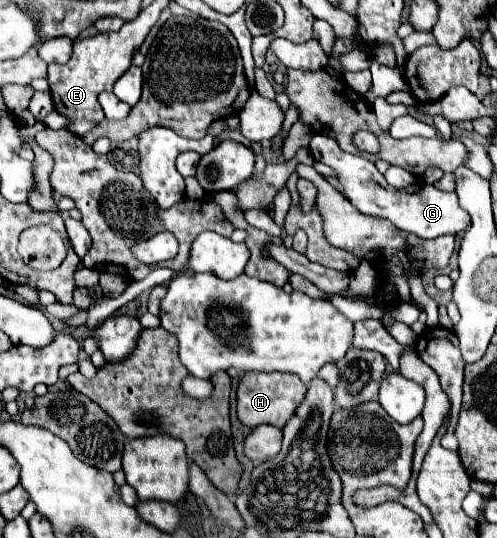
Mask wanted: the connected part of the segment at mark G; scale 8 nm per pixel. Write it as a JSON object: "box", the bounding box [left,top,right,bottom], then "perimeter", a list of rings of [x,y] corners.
{"box":[310,133,470,239],"perimeter":[[[316,133],[310,141],[310,153],[316,161],[330,165],[338,171],[338,181],[344,189],[344,197],[356,205],[356,209],[364,215],[374,215],[392,221],[398,229],[414,233],[422,239],[436,239],[440,235],[458,235],[466,231],[470,215],[458,205],[456,193],[440,191],[434,185],[418,185],[416,191],[394,189],[386,183],[384,175],[378,173],[372,161],[362,155],[352,155],[340,149],[340,145],[330,135]]]}

